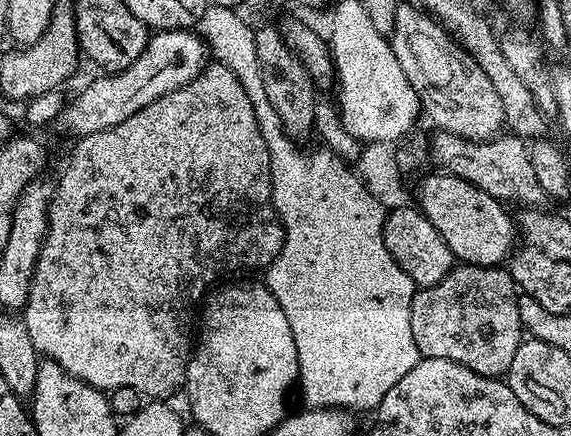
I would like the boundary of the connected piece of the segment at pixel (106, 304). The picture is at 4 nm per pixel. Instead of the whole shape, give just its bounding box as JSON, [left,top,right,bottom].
[21,61,283,400]

